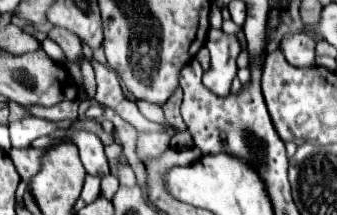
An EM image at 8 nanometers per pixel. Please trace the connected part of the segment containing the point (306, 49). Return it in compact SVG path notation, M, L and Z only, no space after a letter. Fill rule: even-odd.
M287 34L279 42L279 50L291 65L309 67L315 64L315 40L305 34Z

